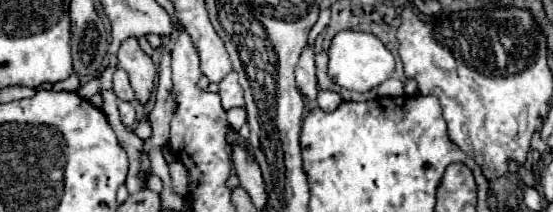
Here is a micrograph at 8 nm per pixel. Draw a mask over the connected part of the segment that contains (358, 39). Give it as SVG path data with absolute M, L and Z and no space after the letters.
M339 31L329 47L329 75L331 79L345 87L345 89L355 89L355 91L369 91L383 81L389 79L391 71L395 69L395 59L391 51L371 33L363 31Z

